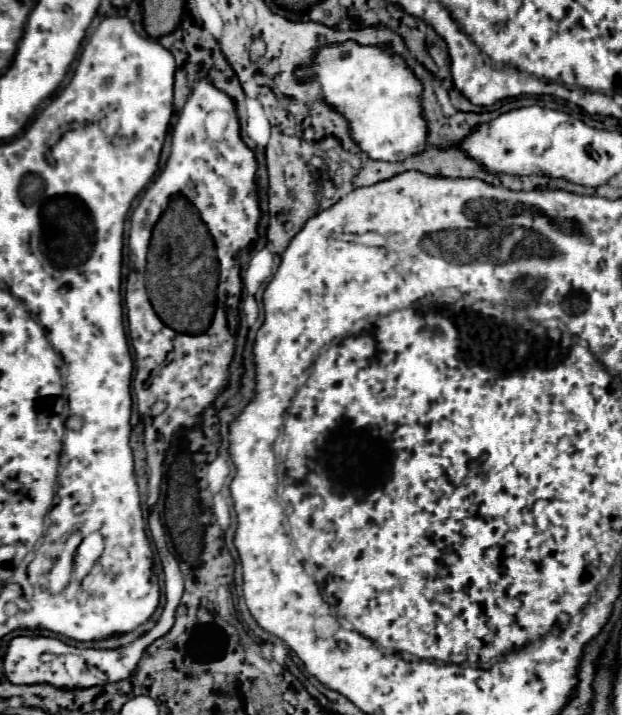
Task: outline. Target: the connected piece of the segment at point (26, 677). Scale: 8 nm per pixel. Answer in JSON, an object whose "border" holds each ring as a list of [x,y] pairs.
{"border":[[[152,513],[148,517],[150,523],[150,531],[152,531],[152,539],[156,543],[156,549],[160,553],[164,571],[164,595],[166,595],[166,605],[162,609],[160,619],[156,621],[156,625],[146,631],[144,635],[140,635],[136,641],[132,641],[130,645],[118,647],[118,649],[84,649],[84,647],[74,647],[68,643],[62,643],[56,637],[44,637],[44,635],[34,635],[34,637],[14,637],[10,639],[8,647],[6,647],[6,655],[4,655],[4,673],[8,675],[8,679],[16,685],[30,685],[30,683],[50,683],[54,687],[62,687],[62,689],[76,689],[76,687],[94,687],[94,685],[106,685],[108,681],[120,681],[126,679],[134,673],[140,657],[144,655],[146,647],[168,633],[168,629],[174,625],[174,613],[176,607],[182,599],[182,595],[170,595],[170,590],[184,593],[184,579],[180,570],[179,561],[172,555],[166,555],[166,533],[160,521],[158,513]]]}

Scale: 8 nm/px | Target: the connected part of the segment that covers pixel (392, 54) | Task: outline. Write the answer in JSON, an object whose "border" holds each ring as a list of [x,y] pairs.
{"border":[[[358,41],[328,43],[322,45],[310,65],[294,69],[294,77],[300,81],[314,79],[320,85],[322,99],[328,107],[344,115],[348,121],[352,141],[374,161],[404,161],[410,155],[418,155],[432,145],[428,143],[428,121],[422,111],[422,81],[406,65],[406,61],[394,51],[392,45],[360,45]]]}

